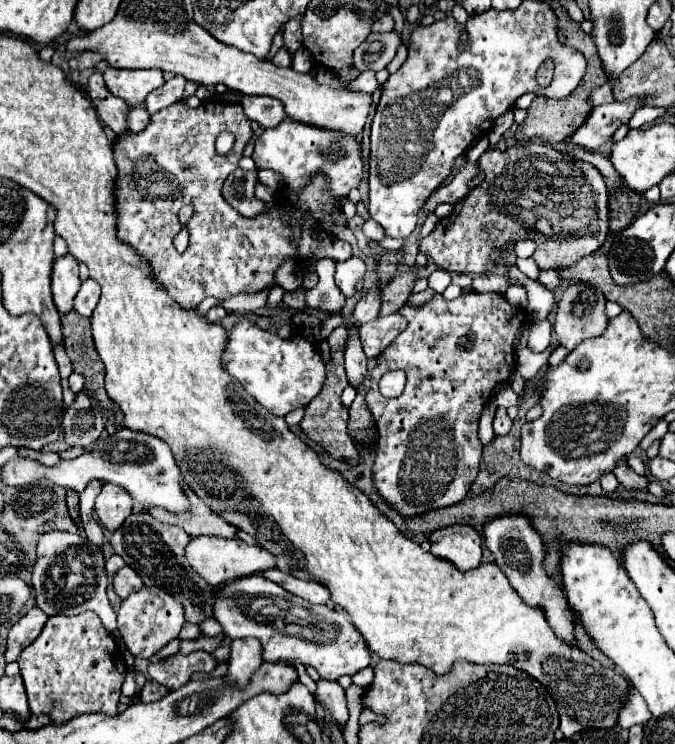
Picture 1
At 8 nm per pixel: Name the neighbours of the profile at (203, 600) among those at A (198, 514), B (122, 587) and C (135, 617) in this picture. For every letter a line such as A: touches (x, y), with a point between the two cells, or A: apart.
A: touches (168, 522)
B: touches (136, 573)
C: touches (172, 597)

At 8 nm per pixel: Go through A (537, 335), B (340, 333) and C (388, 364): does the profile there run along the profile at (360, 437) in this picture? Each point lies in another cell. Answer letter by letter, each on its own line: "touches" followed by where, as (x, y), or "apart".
A: apart
B: touches (348, 432)
C: touches (374, 419)

